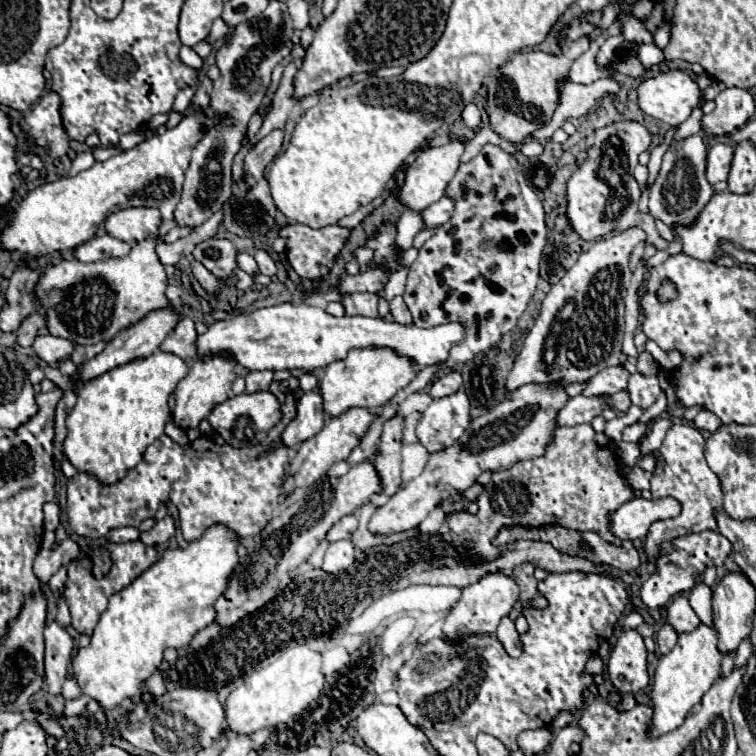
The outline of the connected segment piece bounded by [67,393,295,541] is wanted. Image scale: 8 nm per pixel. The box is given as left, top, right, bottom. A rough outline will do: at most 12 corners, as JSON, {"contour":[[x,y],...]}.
{"contour":[[293,419],[257,447],[161,435],[121,483],[77,473],[67,515],[81,537],[179,509],[185,541],[217,523],[257,535],[279,505]]}

